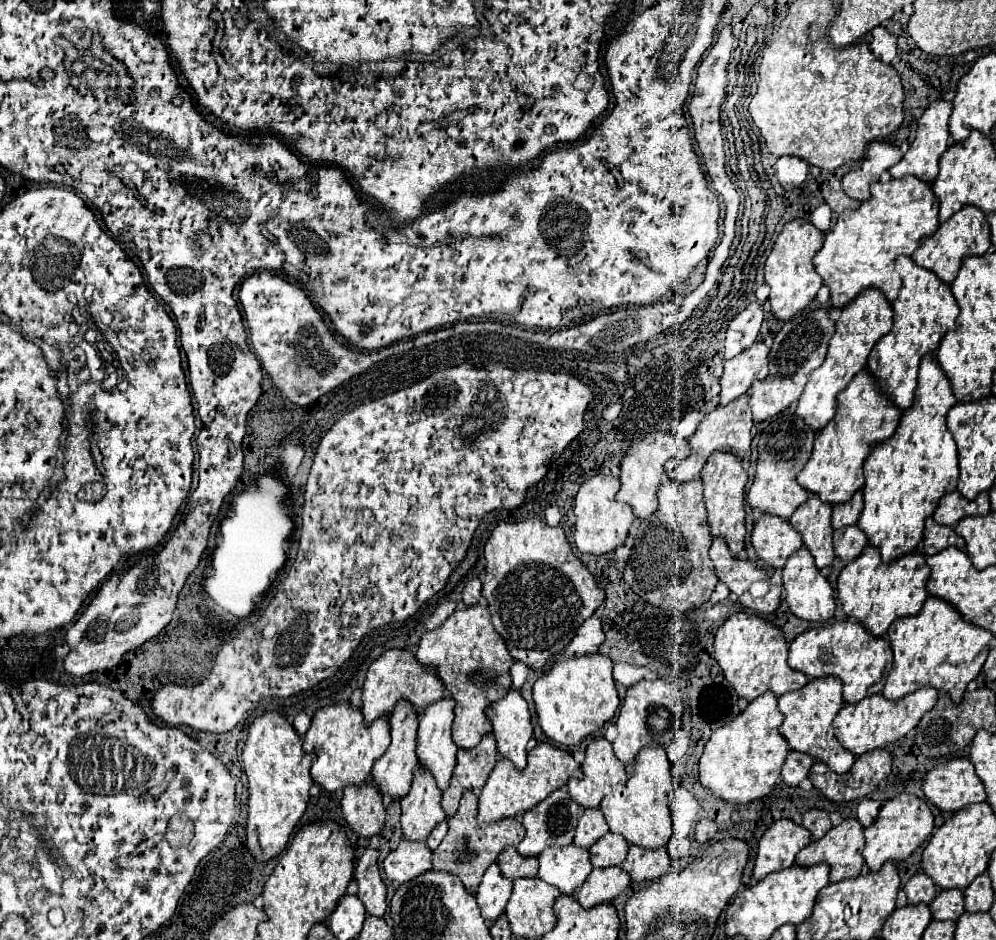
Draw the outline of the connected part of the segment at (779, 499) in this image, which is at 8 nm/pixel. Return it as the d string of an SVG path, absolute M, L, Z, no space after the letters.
M792 411L780 413L776 419L764 421L758 427L762 427L758 435L758 465L756 465L756 477L746 495L746 501L764 513L790 519L796 507L802 505L810 495L806 489L802 489L796 483L796 475L804 469L804 465L808 463L812 455L816 431L810 429L806 421L802 421Z

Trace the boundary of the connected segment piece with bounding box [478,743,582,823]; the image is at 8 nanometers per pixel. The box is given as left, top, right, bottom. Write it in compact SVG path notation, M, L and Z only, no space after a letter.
M538 743L528 753L528 765L522 771L514 769L514 763L506 761L506 757L500 757L486 785L478 793L480 795L478 797L478 817L484 823L494 823L504 817L516 817L532 809L534 805L538 805L552 791L564 787L570 777L582 777L580 765L574 761L574 757L566 749L552 745L552 743Z

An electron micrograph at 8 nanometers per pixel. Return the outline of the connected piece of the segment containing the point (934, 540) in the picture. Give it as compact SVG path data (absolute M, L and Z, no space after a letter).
M932 517L926 519L924 541L922 541L926 555L934 555L950 545L956 545L956 541L958 541L958 535L954 533L954 527L942 527Z

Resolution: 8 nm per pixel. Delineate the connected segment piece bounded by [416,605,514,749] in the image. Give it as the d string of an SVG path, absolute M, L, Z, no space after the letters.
M472 605L456 609L440 627L426 631L420 639L416 657L424 665L434 665L446 691L456 699L456 719L452 737L458 747L472 749L480 743L482 735L492 731L490 719L486 717L488 703L496 701L510 687L510 657L504 639L490 625L490 611L484 605Z

